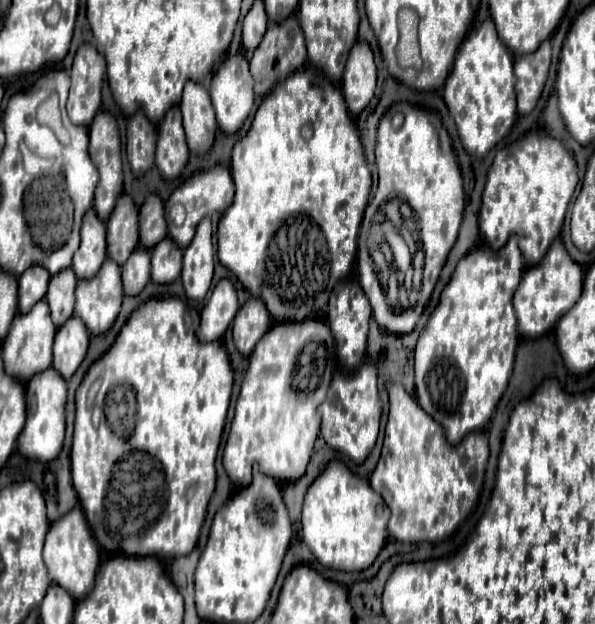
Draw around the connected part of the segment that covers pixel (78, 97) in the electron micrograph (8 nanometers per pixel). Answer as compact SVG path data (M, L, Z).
M82 44L72 64L72 86L68 114L72 124L90 126L100 108L100 88L104 78L104 56L92 46Z

